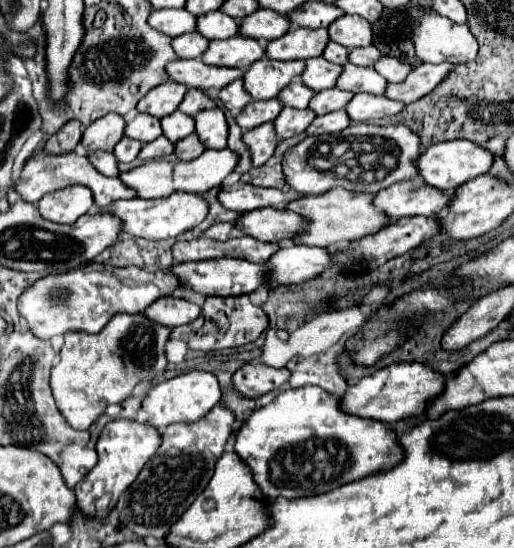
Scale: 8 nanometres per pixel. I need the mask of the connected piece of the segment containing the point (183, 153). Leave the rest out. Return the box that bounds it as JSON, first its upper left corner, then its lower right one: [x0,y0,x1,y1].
[174,133,204,161]

